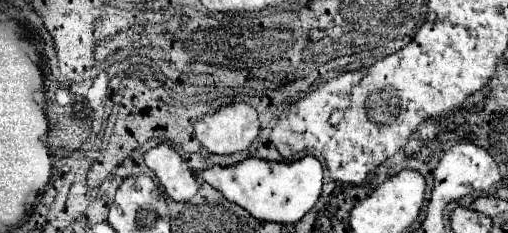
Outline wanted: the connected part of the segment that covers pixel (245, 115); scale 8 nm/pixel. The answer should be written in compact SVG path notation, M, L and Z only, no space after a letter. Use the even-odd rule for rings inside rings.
M231 102L193 122L197 140L213 154L247 150L259 134L259 118L247 102Z

